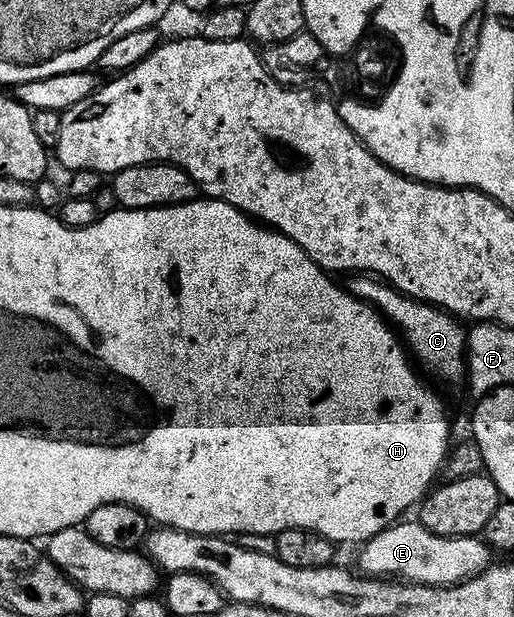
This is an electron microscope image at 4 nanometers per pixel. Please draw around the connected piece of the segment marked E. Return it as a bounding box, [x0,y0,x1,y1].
[359,520,493,586]

